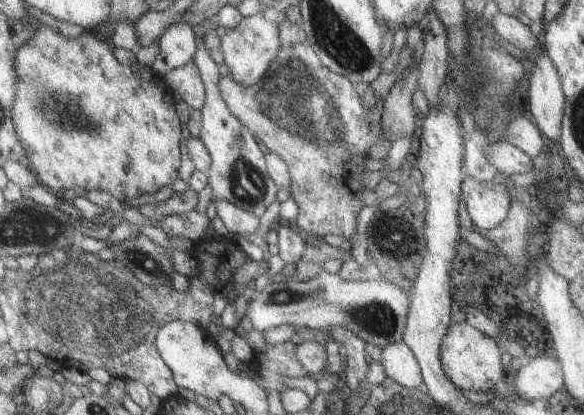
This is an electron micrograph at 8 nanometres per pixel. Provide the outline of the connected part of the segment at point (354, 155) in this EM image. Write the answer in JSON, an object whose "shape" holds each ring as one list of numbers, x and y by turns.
{"shape":[[287,19,280,26,283,46,278,60,262,83,245,86,229,73,219,82,221,94,231,112,255,132,265,150,279,154,289,164,293,180,292,197,299,206,293,226,305,236,343,236,351,246,355,246,353,239,359,232,359,213,364,207,361,200,365,190,363,176,370,171,367,167,369,148,376,142,371,134,368,111,362,106,356,84,322,66,300,24]]}

